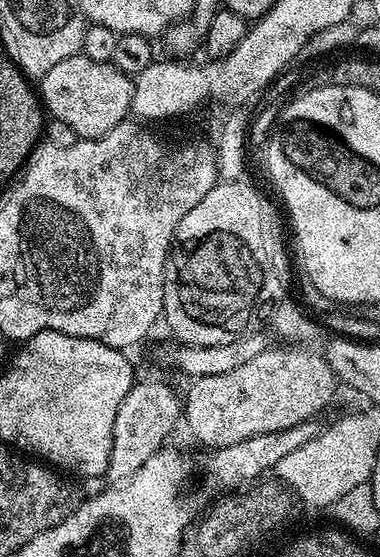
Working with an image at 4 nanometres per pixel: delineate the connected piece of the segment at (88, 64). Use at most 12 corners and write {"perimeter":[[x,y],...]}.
{"perimeter":[[62,59],[38,81],[51,119],[87,139],[132,113],[111,61]]}

